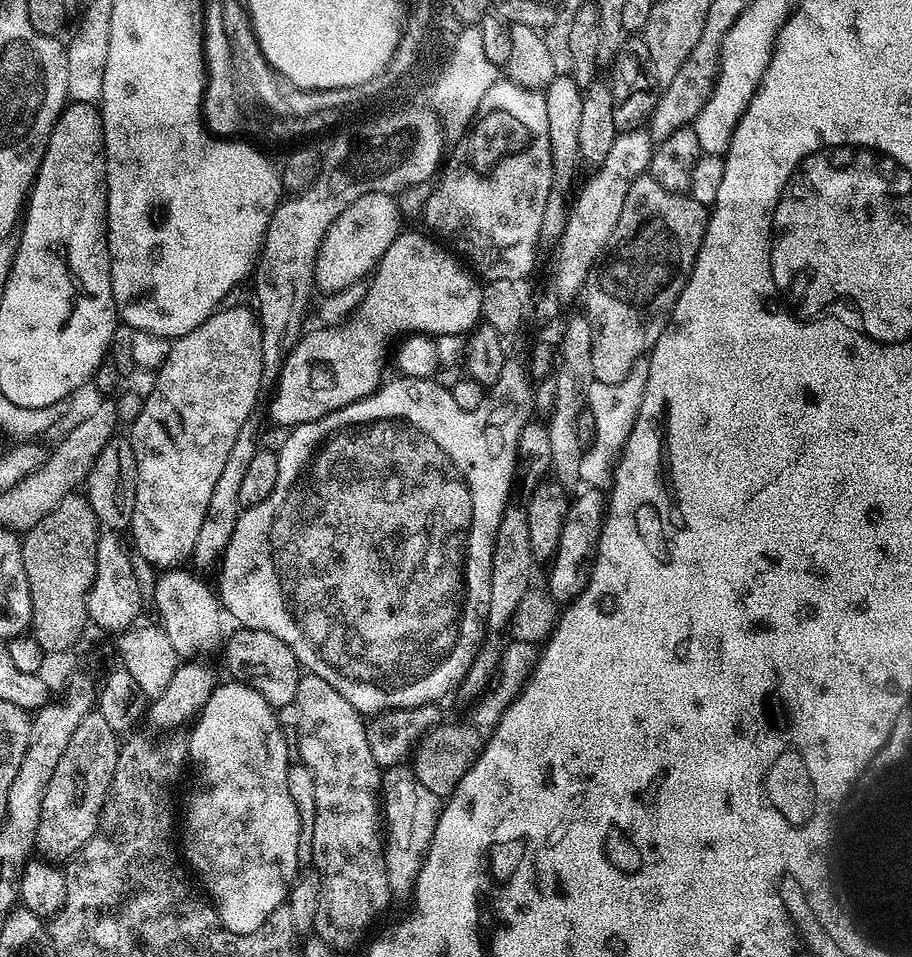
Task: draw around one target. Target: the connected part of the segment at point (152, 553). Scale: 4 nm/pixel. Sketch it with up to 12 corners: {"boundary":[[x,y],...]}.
{"boundary":[[221,307],[132,424],[135,555],[191,561],[262,393],[257,313]]}

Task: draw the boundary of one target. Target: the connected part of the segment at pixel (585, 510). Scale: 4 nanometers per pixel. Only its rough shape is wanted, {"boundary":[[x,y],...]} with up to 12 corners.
{"boundary":[[601,489],[567,505],[552,580],[557,605],[588,584],[606,515]]}

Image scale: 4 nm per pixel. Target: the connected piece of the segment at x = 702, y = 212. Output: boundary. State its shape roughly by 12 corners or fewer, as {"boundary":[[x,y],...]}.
{"boundary":[[637,176],[588,271],[595,383],[669,327],[710,215]]}

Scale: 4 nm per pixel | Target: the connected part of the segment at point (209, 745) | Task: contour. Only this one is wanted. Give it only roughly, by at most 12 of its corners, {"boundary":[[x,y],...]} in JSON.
{"boundary":[[248,684],[186,736],[182,856],[224,929],[298,875],[290,744]]}

